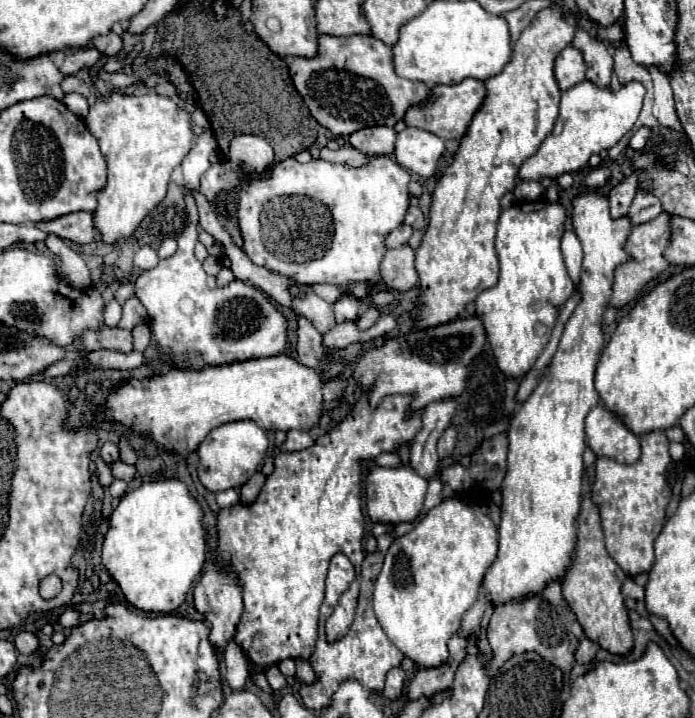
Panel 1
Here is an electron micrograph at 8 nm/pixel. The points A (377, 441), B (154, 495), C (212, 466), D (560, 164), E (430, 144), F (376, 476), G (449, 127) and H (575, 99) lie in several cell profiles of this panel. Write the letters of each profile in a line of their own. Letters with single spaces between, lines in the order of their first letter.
A
B
C
D H
E
F
G

